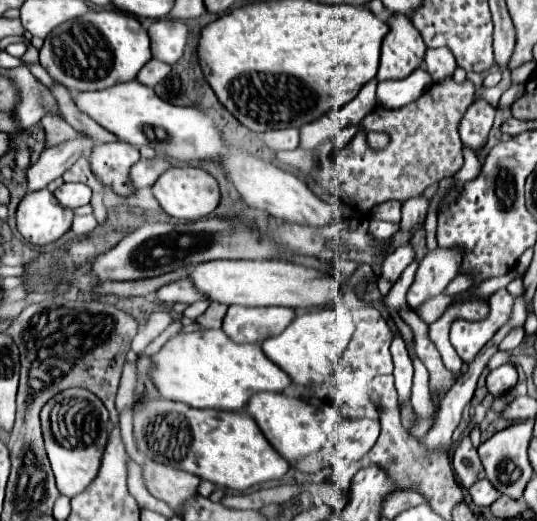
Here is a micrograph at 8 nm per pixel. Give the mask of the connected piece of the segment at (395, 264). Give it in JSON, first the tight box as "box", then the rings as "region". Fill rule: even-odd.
{"box":[381,245,415,281],"region":[[[401,245],[395,253],[391,253],[385,263],[383,263],[383,269],[381,269],[381,275],[391,279],[391,281],[397,281],[399,275],[403,273],[403,269],[415,261],[415,251],[411,245]]]}

